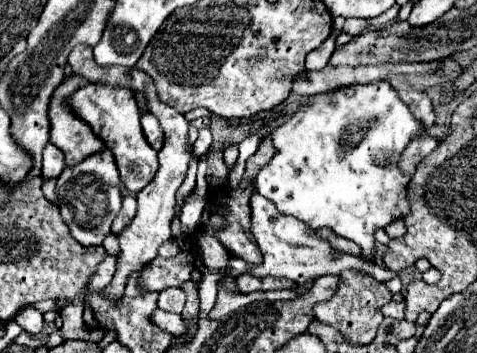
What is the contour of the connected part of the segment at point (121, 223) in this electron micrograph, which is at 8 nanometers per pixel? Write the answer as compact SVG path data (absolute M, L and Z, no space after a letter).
M133 194L125 196L125 198L123 198L123 206L121 206L121 212L117 214L117 218L115 218L113 224L111 224L111 234L119 234L119 232L133 220L135 210L137 210L137 200L135 200L135 196L133 196Z

